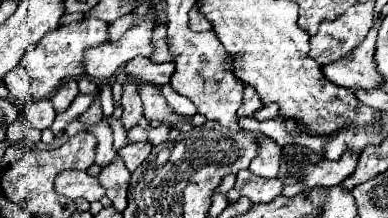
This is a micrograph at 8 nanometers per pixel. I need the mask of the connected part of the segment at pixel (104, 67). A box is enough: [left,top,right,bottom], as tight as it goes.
[82,20,154,78]

